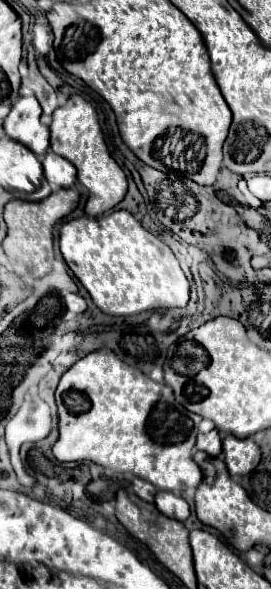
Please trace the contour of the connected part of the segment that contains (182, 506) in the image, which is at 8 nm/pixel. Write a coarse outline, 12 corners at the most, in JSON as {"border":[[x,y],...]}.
{"border":[[158,491],[154,505],[162,515],[186,521],[188,503],[170,491]]}

